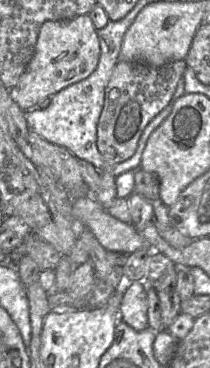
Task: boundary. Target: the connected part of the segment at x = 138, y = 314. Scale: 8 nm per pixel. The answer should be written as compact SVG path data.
M144 281L124 283L120 318L136 331L148 327L147 284Z

